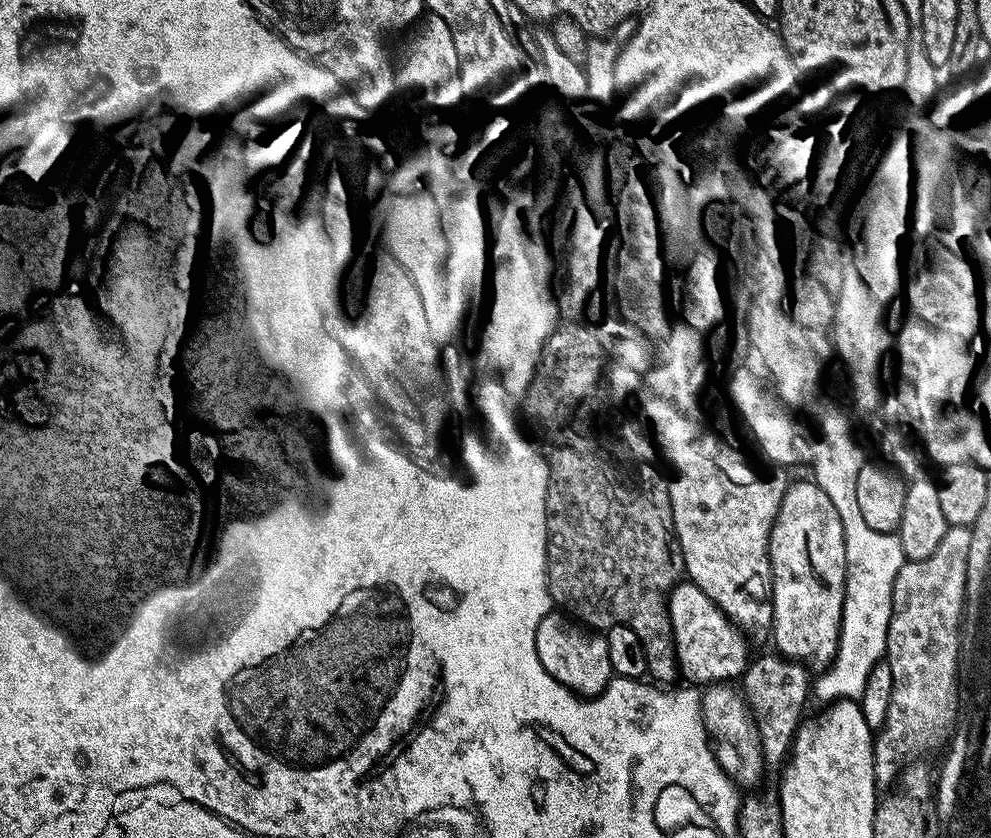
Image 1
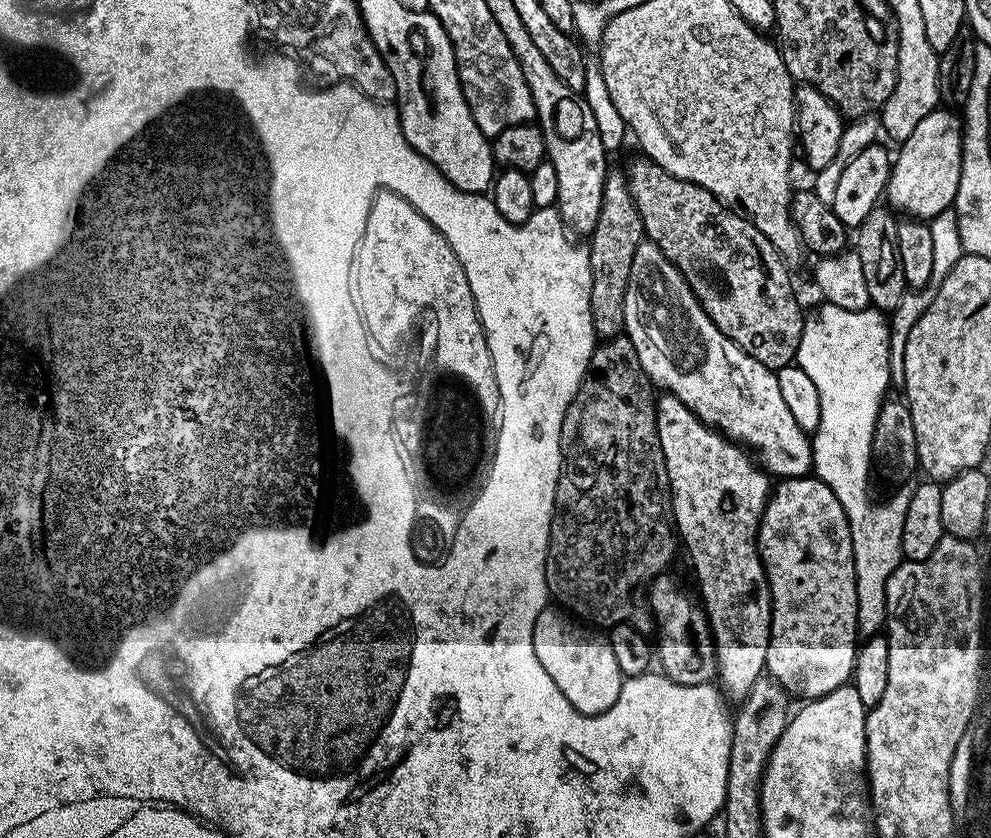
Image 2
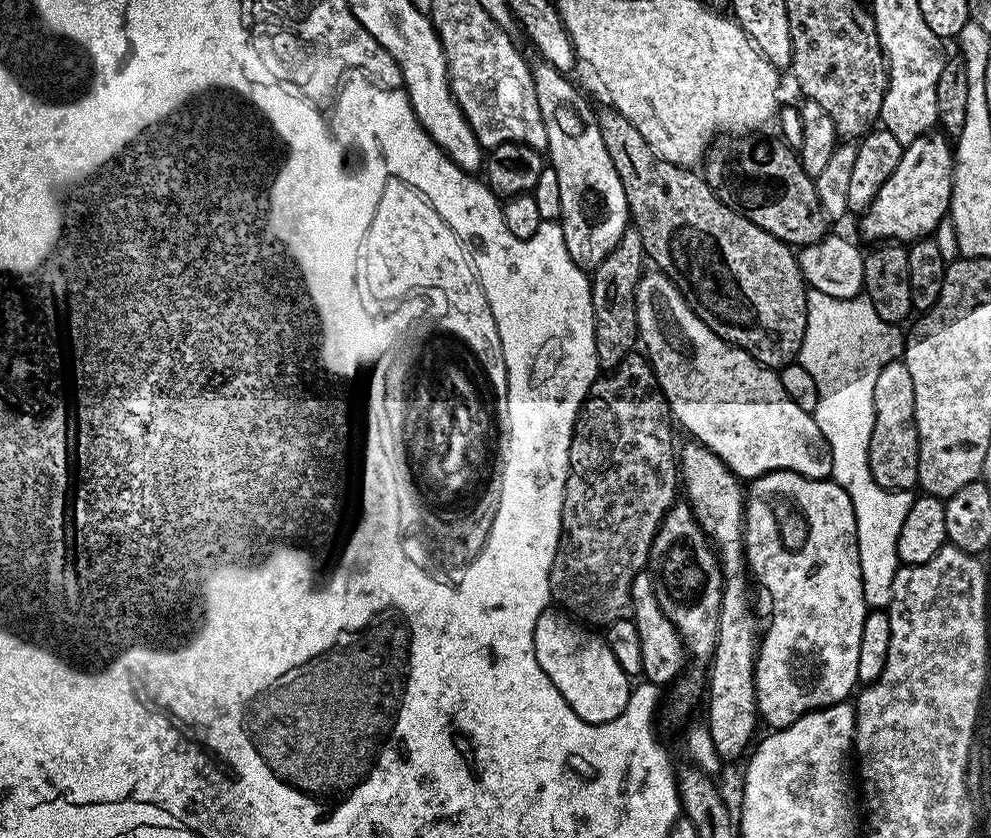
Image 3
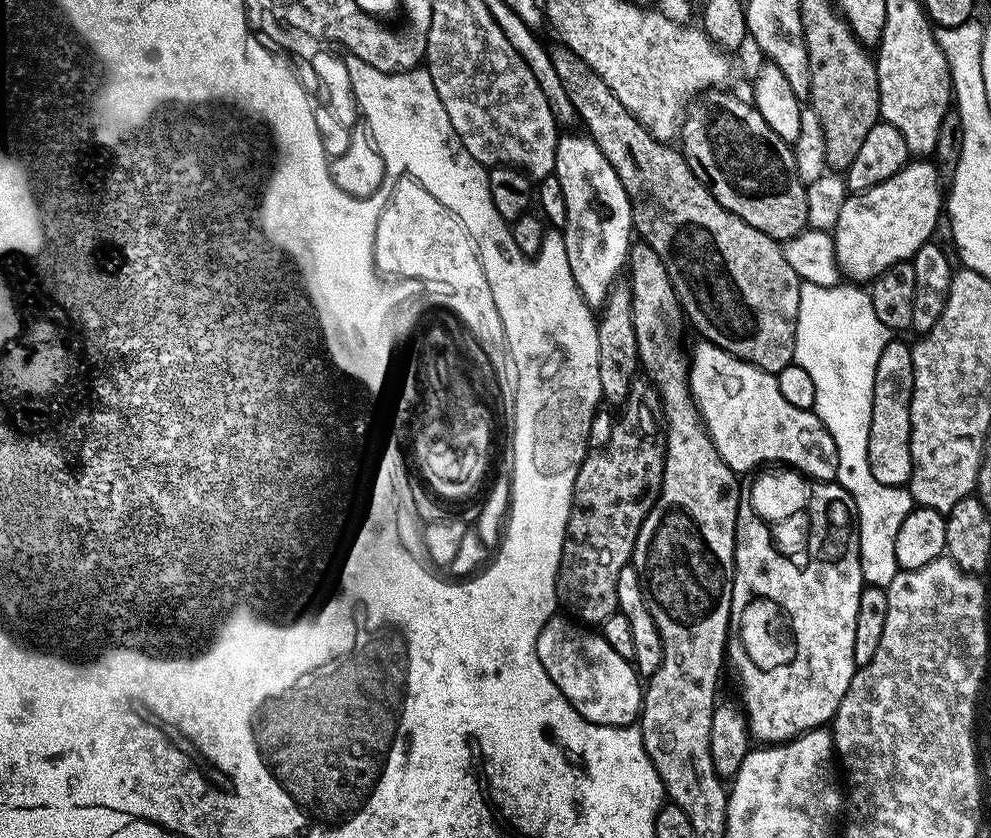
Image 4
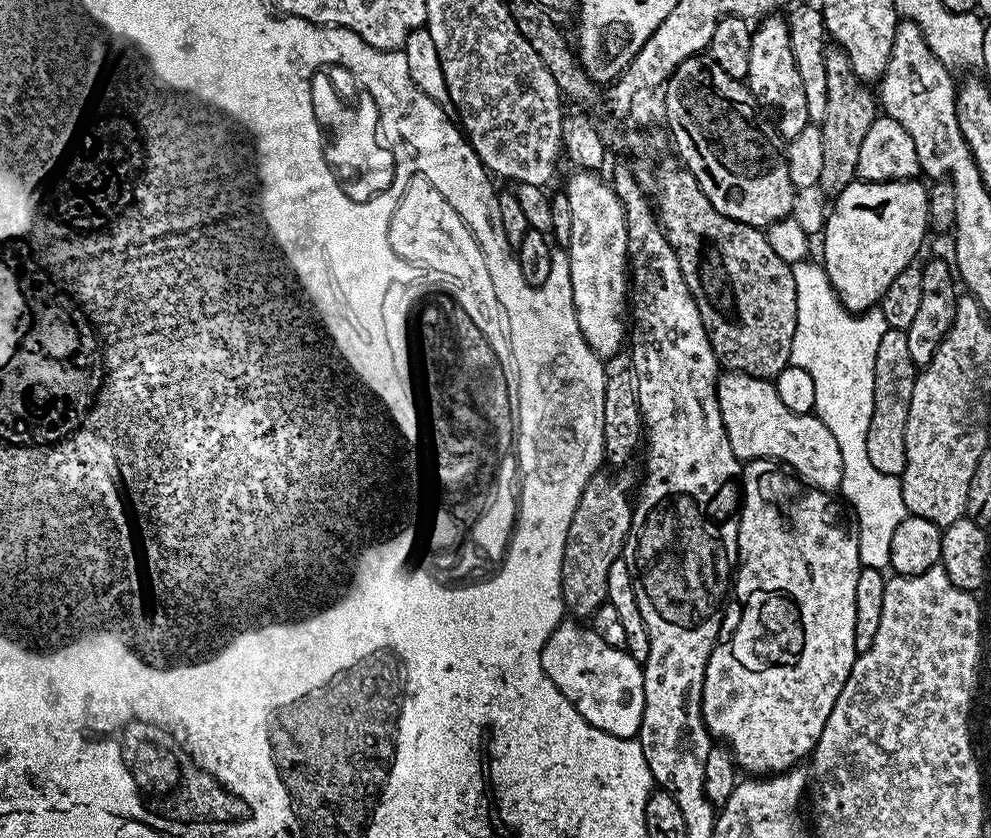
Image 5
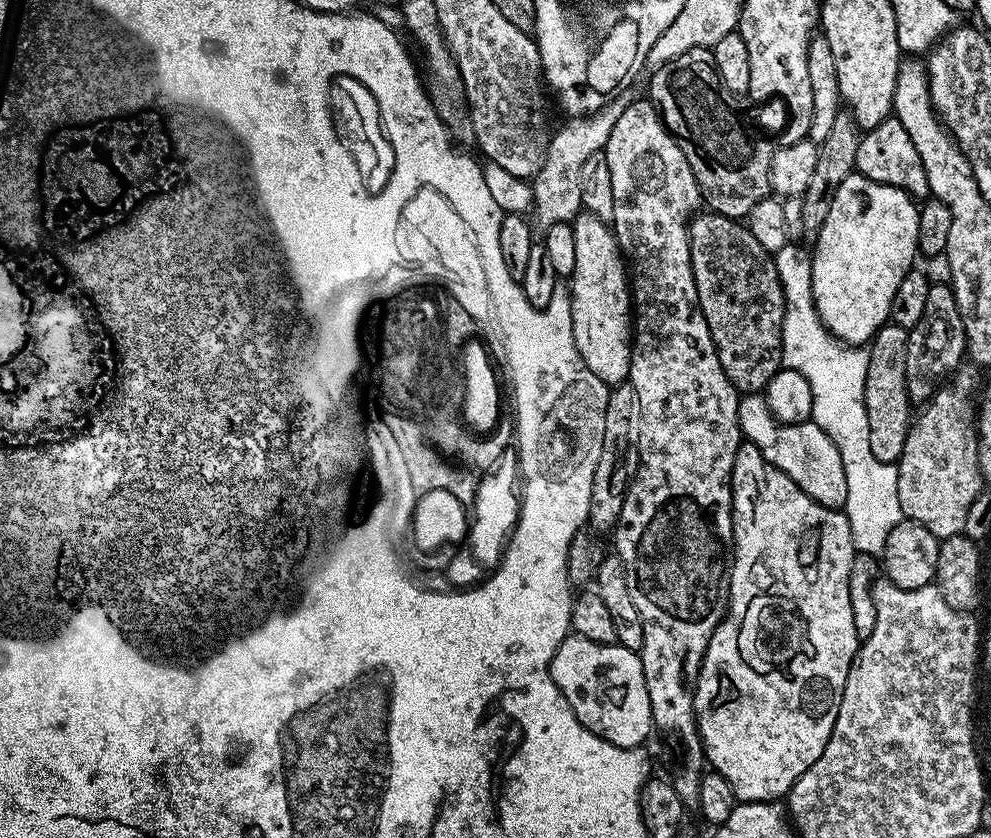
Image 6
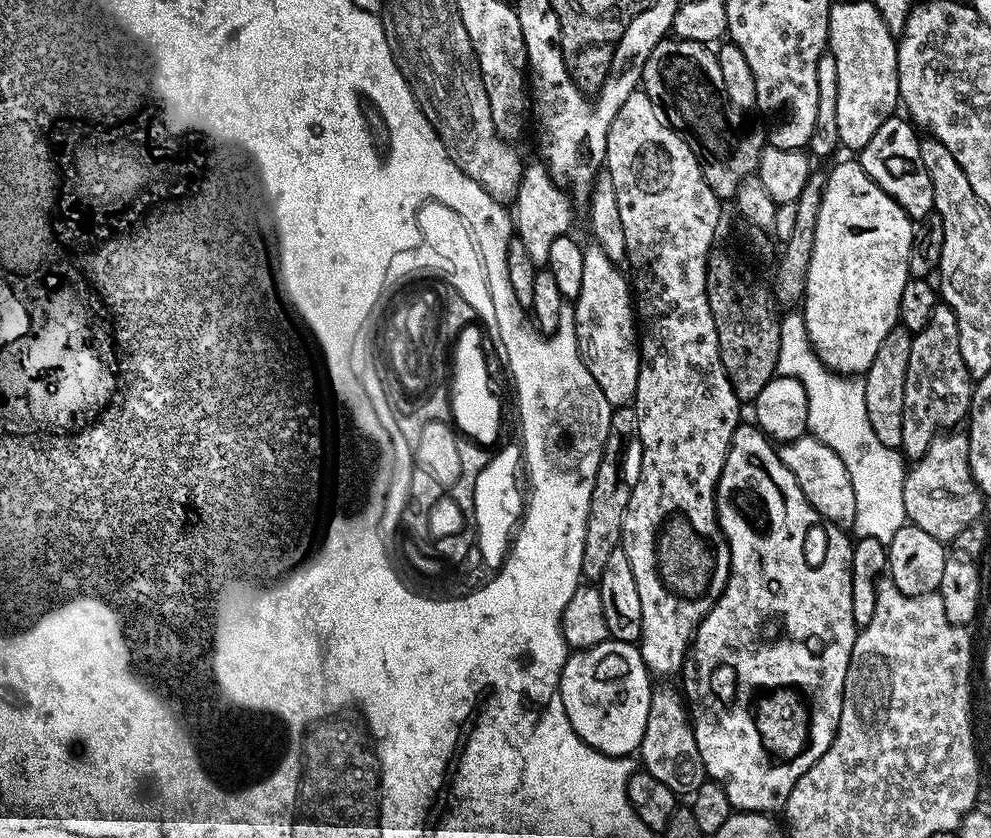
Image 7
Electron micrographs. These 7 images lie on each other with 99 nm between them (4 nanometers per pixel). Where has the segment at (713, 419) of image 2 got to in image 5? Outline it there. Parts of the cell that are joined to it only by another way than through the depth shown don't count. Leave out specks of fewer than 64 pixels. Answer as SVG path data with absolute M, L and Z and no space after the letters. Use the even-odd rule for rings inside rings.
M733 372L721 373L717 377L717 396L719 409L722 410L723 425L726 426L727 437L730 438L731 449L741 462L777 462L781 460L789 464L802 479L805 485L819 488L821 492L835 493L840 487L842 478L842 450L838 450L838 442L834 434L826 429L825 424L814 414L798 415L788 410L778 396L773 381L754 378L752 375Z

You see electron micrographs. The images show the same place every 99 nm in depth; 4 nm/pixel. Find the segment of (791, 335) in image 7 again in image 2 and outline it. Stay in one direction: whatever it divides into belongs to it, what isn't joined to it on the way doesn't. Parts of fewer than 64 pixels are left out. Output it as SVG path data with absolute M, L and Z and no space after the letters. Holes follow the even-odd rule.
M827 302L821 305L816 316L809 315L805 319L802 338L796 347L795 363L806 374L806 378L814 382L814 390L818 390L820 421L811 437L812 467L815 479L830 486L830 490L834 490L834 498L838 498L838 502L842 502L846 510L854 546L854 574L858 594L856 627L859 635L867 638L877 635L886 624L888 615L886 586L890 574L902 563L900 551L902 522L906 522L906 506L910 506L910 495L907 491L890 497L885 504L875 504L871 494L868 493L868 467L871 469L874 464L872 453L874 426L878 418L878 410L889 395L888 384L893 383L890 370L892 333L885 313L871 306L862 310L842 310L842 306L834 306Z

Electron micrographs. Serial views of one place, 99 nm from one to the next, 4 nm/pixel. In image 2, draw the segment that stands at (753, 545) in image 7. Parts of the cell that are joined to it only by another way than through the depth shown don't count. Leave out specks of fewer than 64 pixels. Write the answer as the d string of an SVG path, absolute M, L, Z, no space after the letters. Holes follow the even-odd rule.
M784 478L775 485L774 491L768 497L768 504L760 519L760 560L764 563L764 572L768 575L768 589L772 591L772 637L768 647L767 675L777 680L788 691L789 697L801 696L801 701L817 700L820 696L830 694L830 690L838 690L838 686L849 683L852 671L856 669L858 653L858 629L856 615L858 614L858 594L856 593L856 575L854 574L854 546L850 526L846 518L846 510L838 498L834 498L834 490L815 478Z

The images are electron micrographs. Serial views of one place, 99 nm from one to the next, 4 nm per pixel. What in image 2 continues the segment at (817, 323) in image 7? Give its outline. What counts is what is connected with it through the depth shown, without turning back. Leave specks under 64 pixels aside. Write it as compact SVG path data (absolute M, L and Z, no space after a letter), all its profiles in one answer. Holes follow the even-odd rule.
M937 110L926 114L926 118L918 122L914 134L902 142L904 149L895 153L892 177L886 189L887 203L893 209L901 208L905 217L925 222L949 211L956 203L958 178L962 174L963 137L962 120L955 111Z

